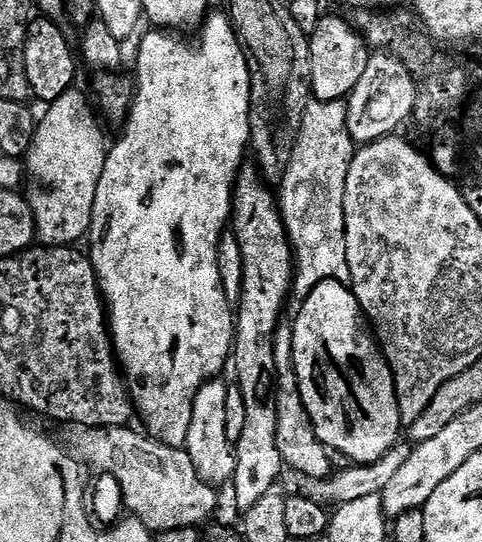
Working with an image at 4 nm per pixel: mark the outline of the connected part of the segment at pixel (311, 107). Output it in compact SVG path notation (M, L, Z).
M311 98L304 107L303 120L297 132L297 144L291 154L291 162L279 181L279 207L281 218L293 246L295 275L293 277L292 299L304 302L313 293L315 286L326 282L348 285L351 270L347 266L347 238L345 237L345 215L343 214L343 194L347 186L347 170L354 160L357 149L347 130L347 108L345 100L319 100Z

